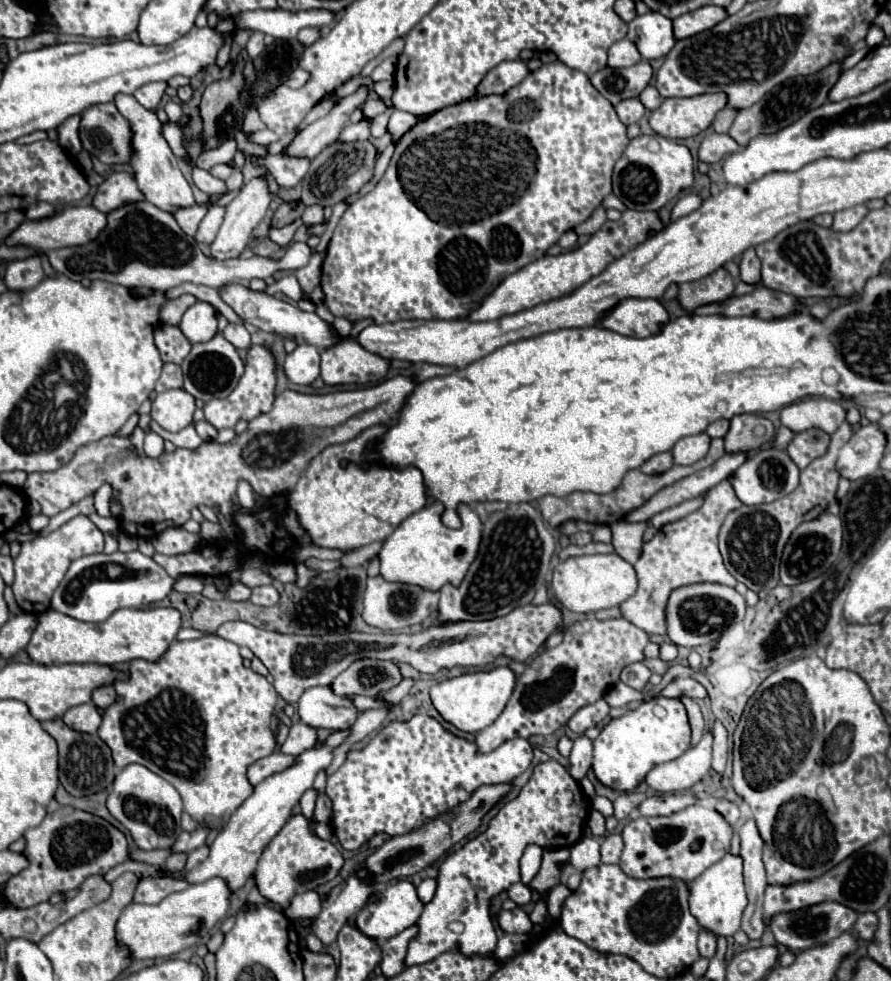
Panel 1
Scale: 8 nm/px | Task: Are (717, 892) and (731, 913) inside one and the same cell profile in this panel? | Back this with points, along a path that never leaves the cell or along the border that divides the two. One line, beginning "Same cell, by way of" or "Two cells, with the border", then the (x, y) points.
Same cell, by way of (728, 893)

